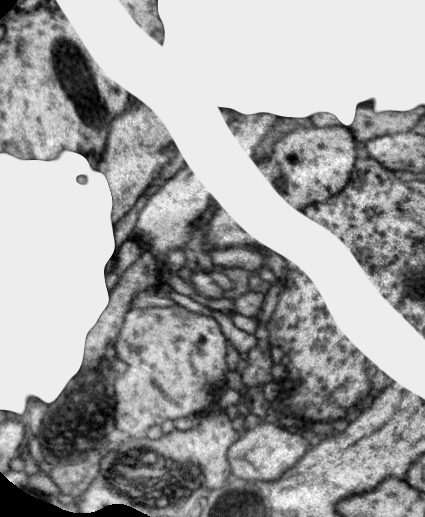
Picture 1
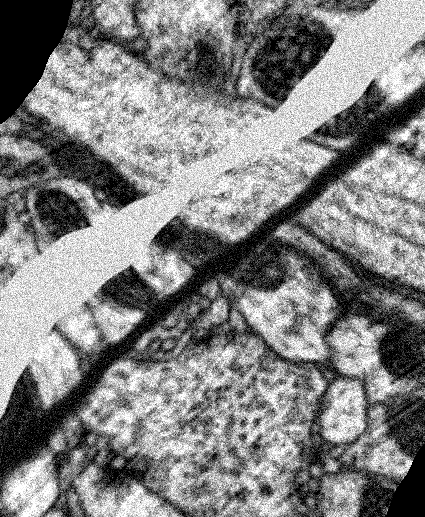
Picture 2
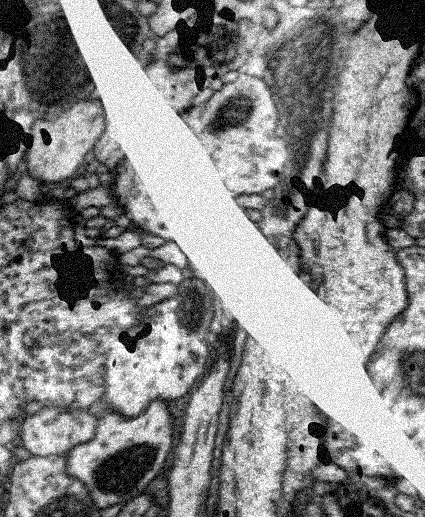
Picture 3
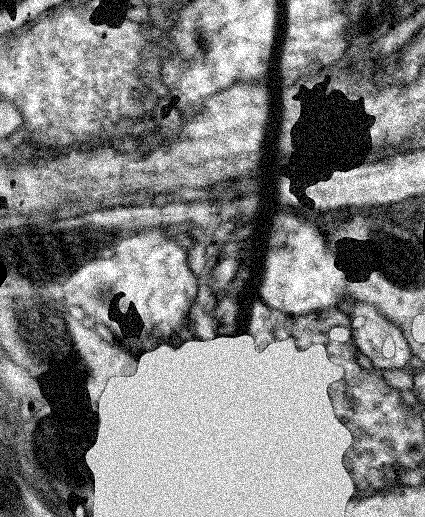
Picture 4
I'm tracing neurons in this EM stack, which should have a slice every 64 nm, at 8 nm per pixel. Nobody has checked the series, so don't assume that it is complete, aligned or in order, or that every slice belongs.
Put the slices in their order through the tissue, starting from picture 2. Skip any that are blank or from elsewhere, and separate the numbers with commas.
2, 3, 4, 1

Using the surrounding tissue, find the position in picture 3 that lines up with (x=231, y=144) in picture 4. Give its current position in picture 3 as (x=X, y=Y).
(x=349, y=267)

